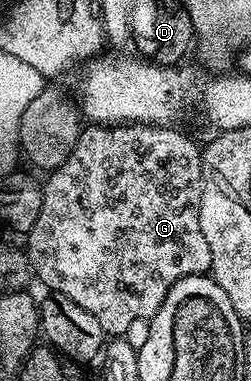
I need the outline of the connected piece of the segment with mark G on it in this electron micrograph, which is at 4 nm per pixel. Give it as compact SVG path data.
M128 122L128 123L126 123L126 124L120 124L120 125L117 125L117 126L101 126L101 125L98 125L98 124L87 124L87 125L84 125L84 126L83 126L83 127L82 127L82 129L80 129L80 132L79 132L79 135L78 135L78 136L77 136L77 144L73 144L73 152L69 152L69 156L65 156L65 164L61 164L61 165L60 165L60 166L58 166L58 168L56 168L56 169L55 169L55 170L53 170L53 171L50 171L50 173L48 173L48 174L47 174L47 175L46 175L46 178L47 178L47 182L46 182L46 178L45 178L45 181L44 181L44 182L43 182L43 183L42 183L42 187L43 187L43 199L42 199L42 200L41 200L41 212L37 212L37 220L36 220L36 221L35 221L35 223L34 223L34 224L33 224L33 228L32 228L32 229L31 229L31 230L28 230L28 231L26 231L26 234L25 234L25 238L27 238L27 246L26 246L26 245L25 245L25 253L26 253L26 255L27 255L27 261L28 261L28 263L29 263L29 270L30 270L30 273L31 273L31 274L32 274L32 275L34 275L34 277L35 277L35 274L36 274L36 276L37 276L37 277L39 277L39 278L40 278L40 280L41 280L41 281L43 281L43 282L44 282L44 284L45 284L45 285L47 285L47 286L48 286L48 288L49 288L49 289L51 289L51 291L50 291L50 293L51 293L51 294L52 294L52 295L57 295L57 294L60 294L60 295L61 295L61 296L69 296L69 300L73 300L73 304L81 304L81 308L85 308L85 312L89 312L89 313L90 313L90 314L91 314L91 315L93 315L93 316L97 316L97 320L98 320L98 321L99 321L99 323L100 323L100 324L101 324L101 328L102 328L102 329L103 329L103 333L104 333L104 335L107 335L107 336L123 336L123 335L124 335L124 334L125 334L125 332L126 332L126 329L127 329L127 328L129 328L129 324L131 324L131 323L132 323L132 321L133 321L133 320L141 320L141 319L142 319L142 318L148 318L148 319L151 319L151 318L152 318L152 317L153 317L153 315L155 315L155 314L156 314L156 313L157 313L157 311L158 311L158 310L159 310L159 309L160 309L160 308L161 308L161 304L162 304L162 303L163 303L163 301L164 301L164 300L165 300L165 296L166 296L166 295L167 295L167 293L168 293L168 292L169 292L169 288L173 288L173 284L174 284L174 283L175 283L175 282L176 282L176 281L177 281L177 280L181 280L181 279L182 279L182 278L184 278L184 277L185 277L185 276L197 276L197 275L198 275L198 274L207 274L207 273L208 273L208 271L210 271L210 268L211 268L211 253L210 253L210 252L209 252L209 243L207 243L207 241L206 241L206 240L205 240L205 232L201 232L201 216L200 216L200 215L199 215L199 209L200 209L200 208L201 208L201 192L202 192L202 191L203 191L203 155L202 155L202 153L201 153L201 146L200 146L200 143L198 143L198 144L197 144L197 143L195 143L195 142L194 142L194 140L193 140L193 139L191 139L191 138L190 138L190 136L189 136L189 135L187 135L187 134L182 134L182 132L181 132L181 131L179 131L179 130L175 130L175 129L179 129L179 128L172 128L172 127L171 127L171 126L144 126L144 125L142 125L142 124L140 124L140 123L138 123L138 122Z

